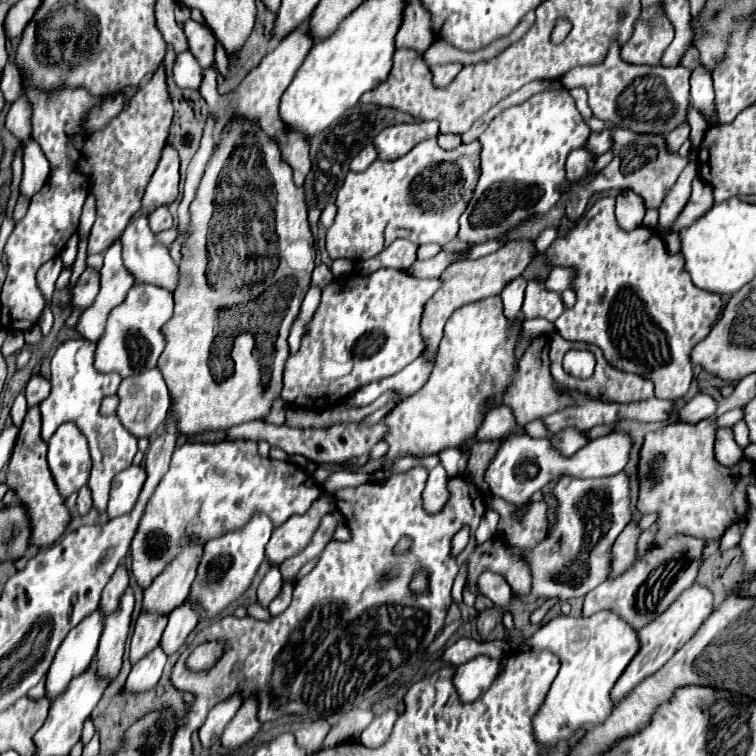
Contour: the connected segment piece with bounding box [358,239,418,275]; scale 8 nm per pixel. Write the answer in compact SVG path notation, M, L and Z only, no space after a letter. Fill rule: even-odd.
M396 239L386 251L382 251L374 259L368 259L368 261L362 261L362 263L358 263L358 269L360 269L360 273L364 275L368 275L370 271L376 271L376 269L380 269L380 267L392 267L392 269L408 269L412 263L414 263L414 259L416 259L416 245L414 243L410 243L410 241L406 241L406 239Z

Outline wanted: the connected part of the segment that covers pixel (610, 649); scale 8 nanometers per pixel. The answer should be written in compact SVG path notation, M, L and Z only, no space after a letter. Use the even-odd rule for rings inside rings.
M600 611L588 619L560 615L544 623L518 647L520 653L544 649L560 659L560 671L552 681L542 707L534 715L532 725L536 741L546 749L552 749L560 741L572 739L578 729L600 725L610 715L614 707L610 701L610 691L630 659L636 655L638 637L636 631L612 611Z

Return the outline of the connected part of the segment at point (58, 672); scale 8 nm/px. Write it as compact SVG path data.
M94 611L82 623L78 623L74 631L70 631L66 643L62 643L54 663L50 665L50 671L46 673L46 697L56 699L62 695L70 681L90 667L96 655L102 627L102 615L100 611Z

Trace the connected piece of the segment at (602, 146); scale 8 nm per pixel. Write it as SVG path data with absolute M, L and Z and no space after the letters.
M604 129L602 133L592 133L586 147L596 153L596 155L602 155L606 153L610 147L612 147L612 135L610 135L610 129Z

